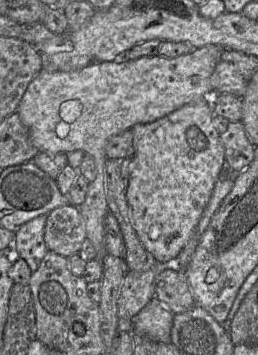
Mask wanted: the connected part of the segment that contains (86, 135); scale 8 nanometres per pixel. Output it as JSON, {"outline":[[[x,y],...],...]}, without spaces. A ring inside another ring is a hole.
{"outline":[[[206,45],[198,49],[192,49],[189,53],[175,58],[164,58],[156,55],[144,56],[136,60],[121,59],[94,62],[80,70],[71,72],[42,69],[28,85],[16,112],[21,122],[27,127],[31,141],[39,152],[68,154],[80,150],[94,158],[96,177],[89,183],[86,199],[79,207],[79,211],[85,221],[87,238],[92,242],[98,253],[97,259],[101,260],[108,254],[104,244],[104,221],[109,213],[105,192],[106,162],[108,160],[105,147],[108,140],[114,135],[131,129],[136,124],[154,122],[204,96],[210,95],[212,100],[215,92],[212,89],[211,76],[223,50],[222,47],[217,45]],[[68,100],[78,100],[82,104],[82,112],[80,117],[70,124],[68,135],[65,138],[60,138],[56,134],[56,127],[60,122],[65,122],[61,117],[60,108]]]}

